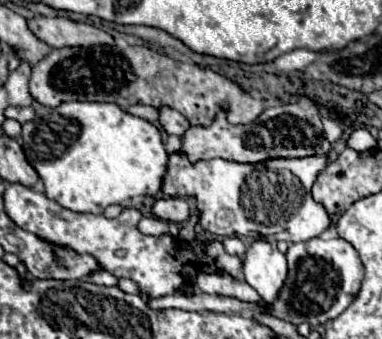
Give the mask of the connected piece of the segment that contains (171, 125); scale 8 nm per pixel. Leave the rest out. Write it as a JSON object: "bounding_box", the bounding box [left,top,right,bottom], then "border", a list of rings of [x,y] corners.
{"bounding_box":[160,106,190,136],"border":[[[168,106],[160,108],[160,124],[164,126],[164,130],[168,134],[176,134],[176,136],[186,134],[186,130],[190,128],[190,122],[180,112],[176,112],[176,110],[168,108]]]}

